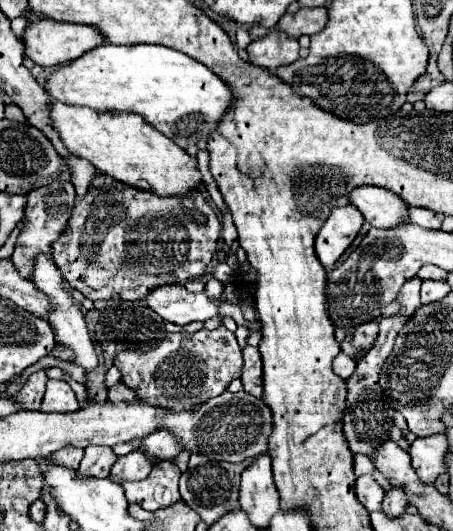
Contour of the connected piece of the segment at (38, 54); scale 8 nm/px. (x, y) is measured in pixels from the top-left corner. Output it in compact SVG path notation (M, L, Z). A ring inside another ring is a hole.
M43 19L39 23L31 23L29 29L23 35L23 43L25 43L25 53L27 57L31 57L35 63L39 65L61 65L61 63L69 63L77 57L81 57L83 53L91 51L93 47L99 47L101 43L105 43L103 33L91 25L79 25L79 23L59 23L53 19Z

